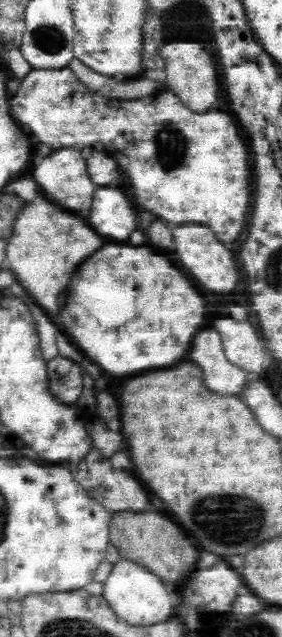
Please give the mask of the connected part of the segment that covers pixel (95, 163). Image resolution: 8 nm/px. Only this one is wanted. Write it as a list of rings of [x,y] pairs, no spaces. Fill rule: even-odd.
[[[89,149],[85,155],[95,185],[121,185],[121,168],[111,153]]]

